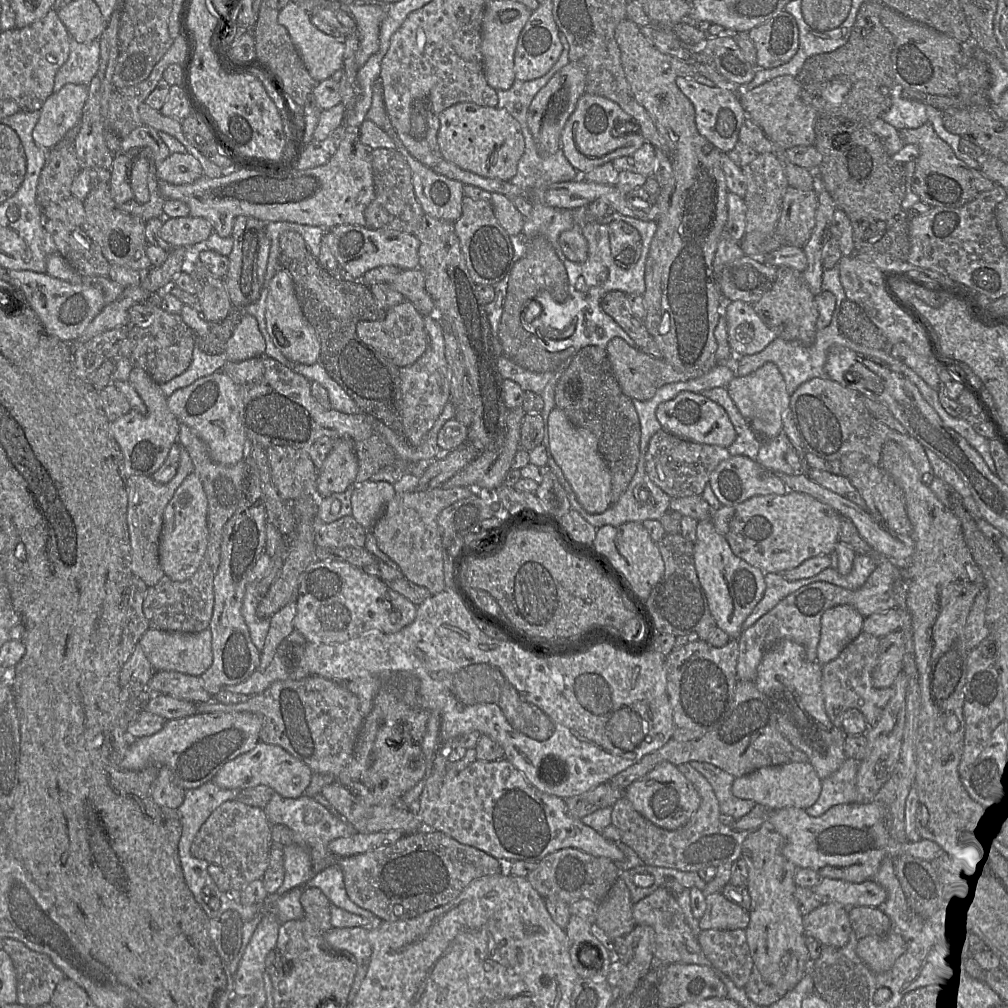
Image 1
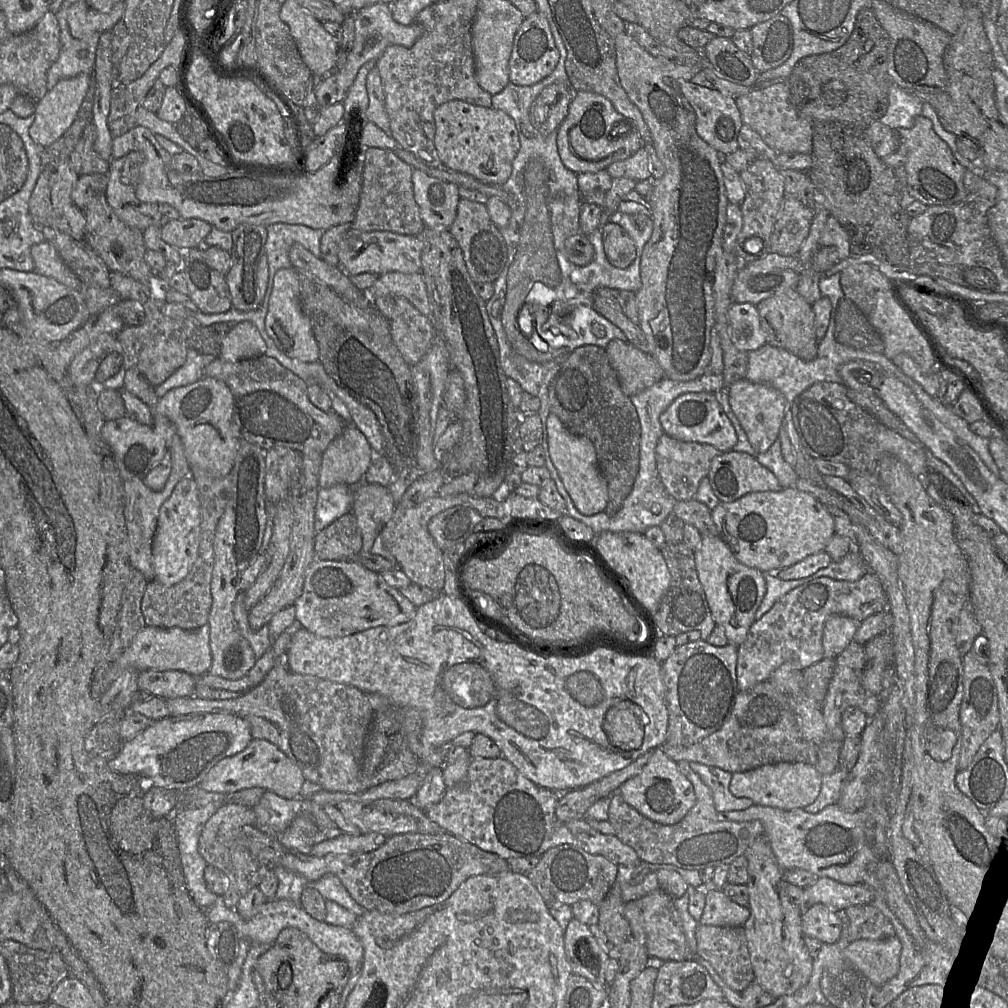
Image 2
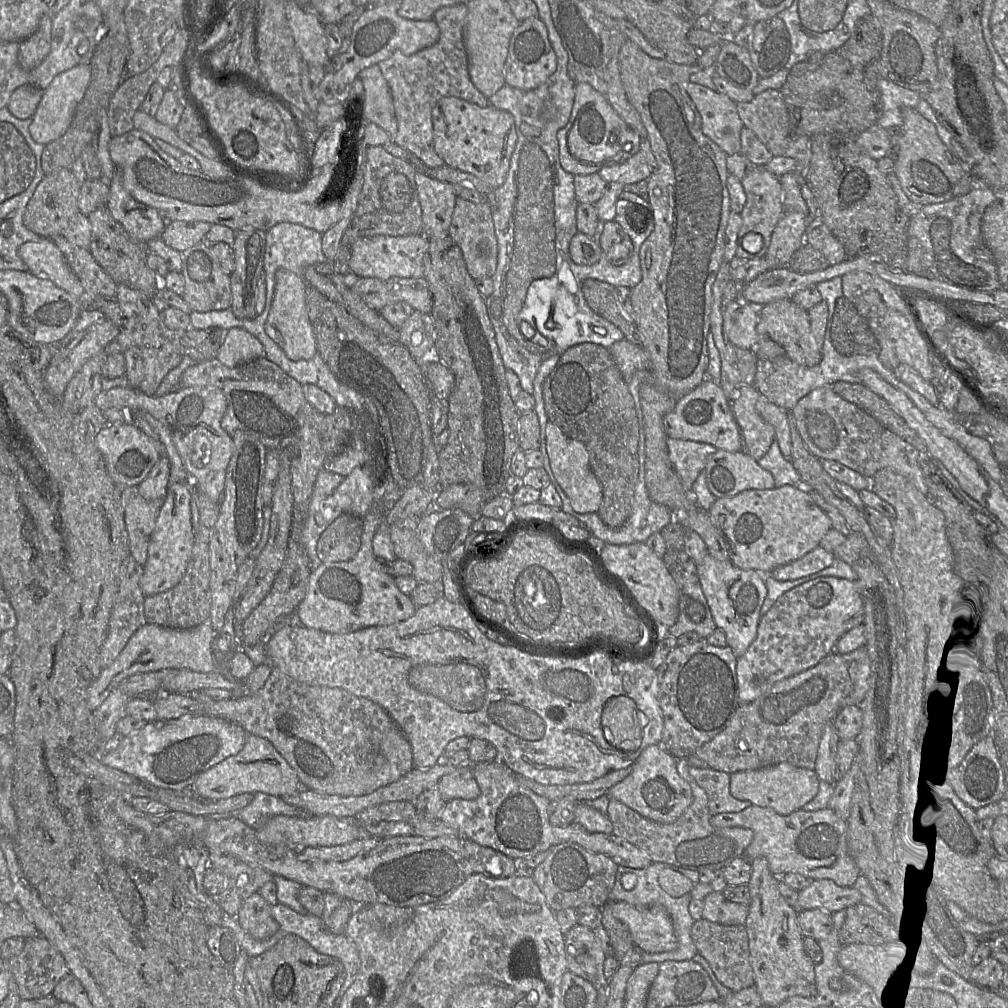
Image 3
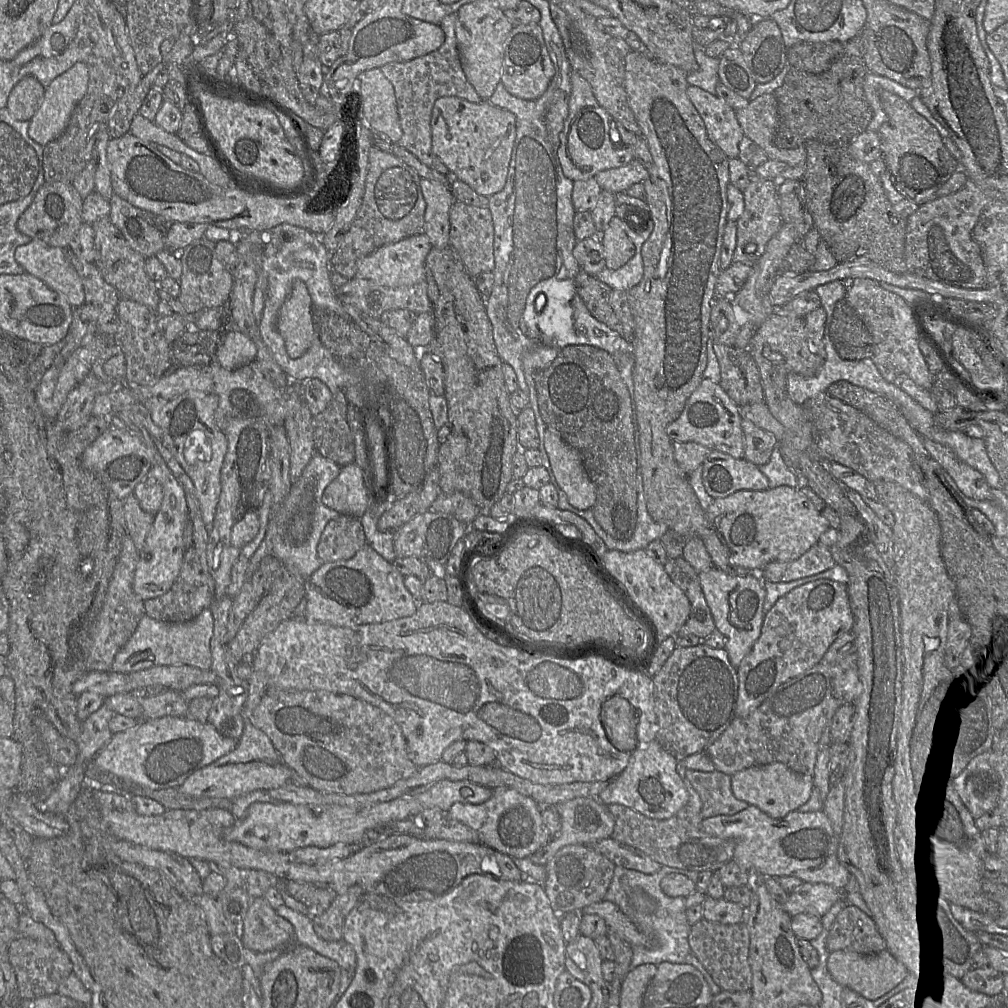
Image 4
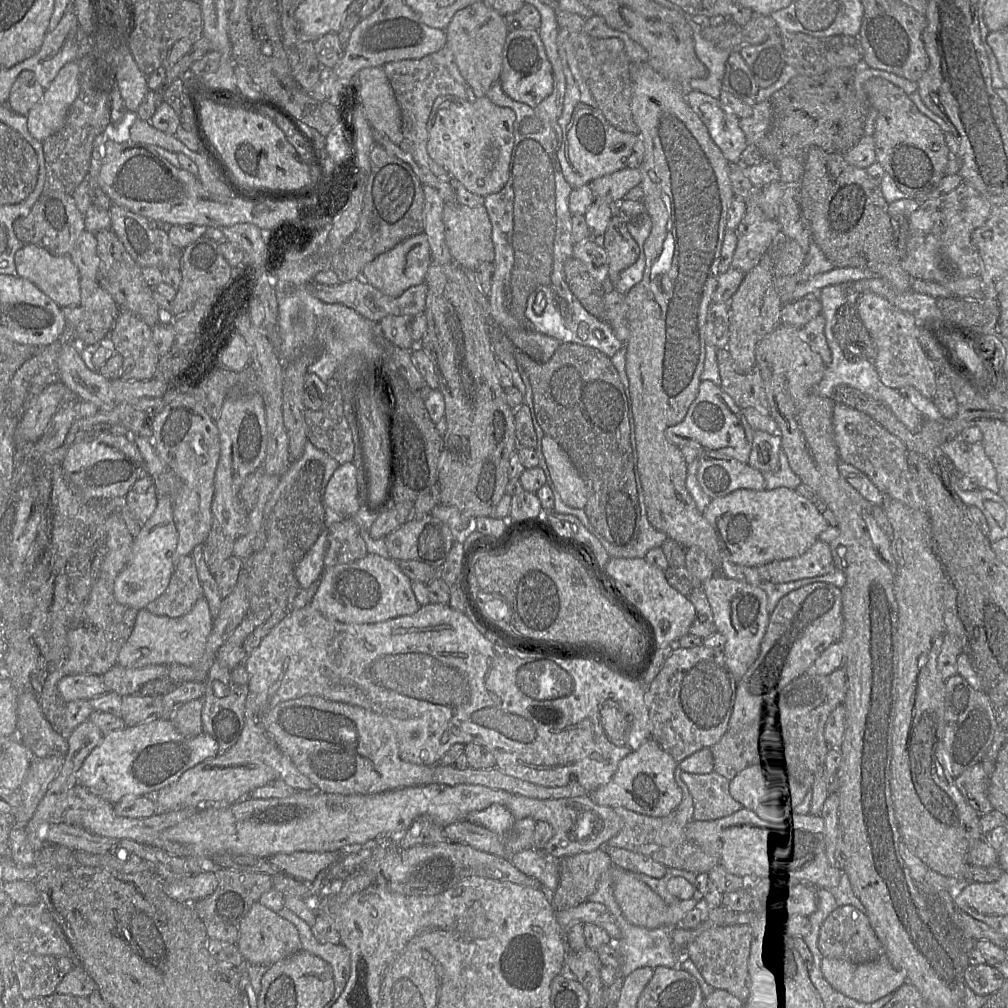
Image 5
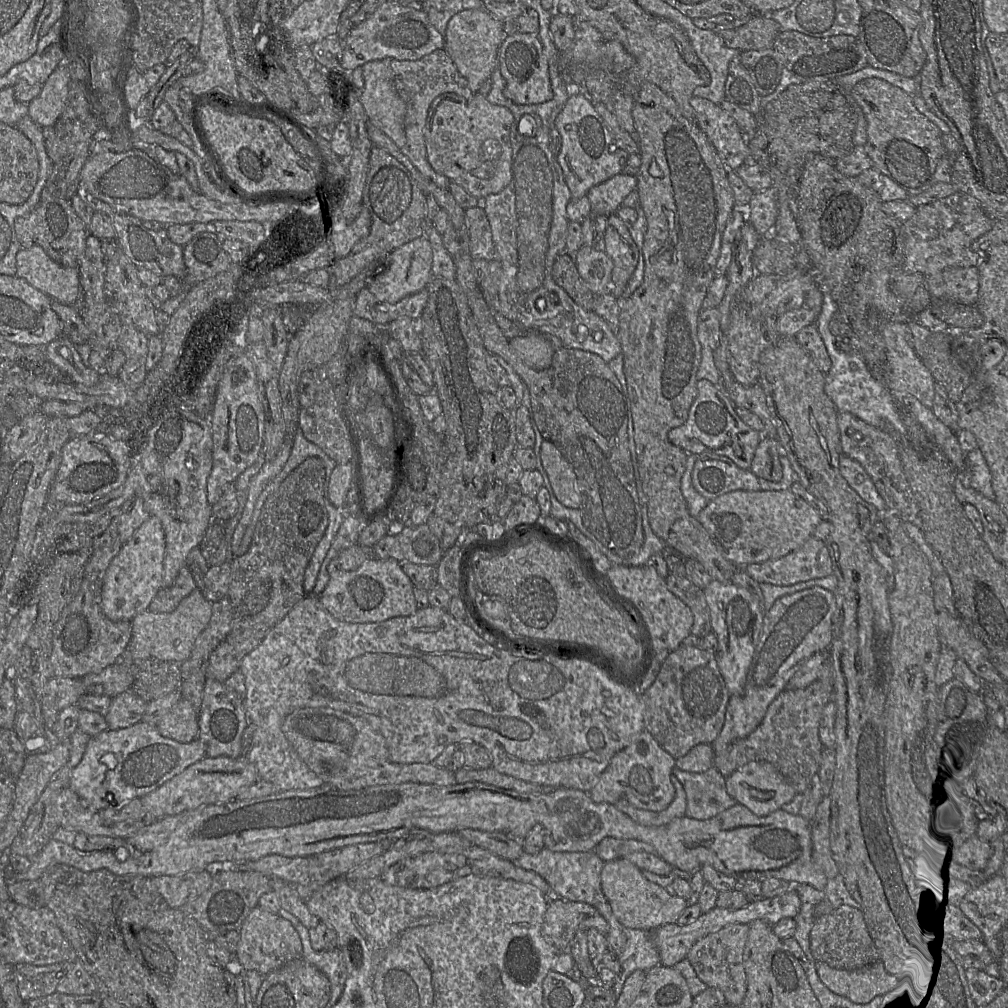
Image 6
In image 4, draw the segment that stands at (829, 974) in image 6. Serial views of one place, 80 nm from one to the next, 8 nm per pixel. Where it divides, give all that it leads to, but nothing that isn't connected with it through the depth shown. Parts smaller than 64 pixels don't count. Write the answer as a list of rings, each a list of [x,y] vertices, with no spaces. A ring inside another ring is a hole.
[[[886,949],[871,955],[843,950],[830,952],[827,970],[838,984],[855,991],[867,1000],[876,1000],[882,997],[902,982],[908,974],[905,966]]]

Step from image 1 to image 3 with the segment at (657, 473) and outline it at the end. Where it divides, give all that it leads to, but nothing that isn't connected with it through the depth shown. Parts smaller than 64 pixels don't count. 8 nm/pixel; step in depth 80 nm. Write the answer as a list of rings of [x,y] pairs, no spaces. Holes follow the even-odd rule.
[[[667,439],[669,459],[684,489],[692,492],[692,486],[704,471],[709,457],[718,449],[707,443],[691,440]]]

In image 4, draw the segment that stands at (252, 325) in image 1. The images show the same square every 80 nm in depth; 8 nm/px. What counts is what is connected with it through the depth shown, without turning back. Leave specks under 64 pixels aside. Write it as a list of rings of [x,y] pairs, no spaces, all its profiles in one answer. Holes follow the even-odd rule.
[[[229,330],[217,350],[217,361],[225,369],[235,370],[256,359],[257,347],[240,331]]]

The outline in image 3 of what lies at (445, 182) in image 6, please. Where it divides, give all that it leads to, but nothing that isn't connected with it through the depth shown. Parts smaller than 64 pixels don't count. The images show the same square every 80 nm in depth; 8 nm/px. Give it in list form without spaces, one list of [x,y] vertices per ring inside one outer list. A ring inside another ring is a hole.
[[[464,3],[439,8],[434,13],[433,20],[439,26],[440,37],[433,46],[422,49],[410,56],[406,56],[401,51],[396,50],[389,58],[377,63],[390,87],[393,98],[395,116],[398,123],[398,131],[393,141],[411,152],[430,168],[439,168],[446,165],[444,160],[435,152],[433,143],[432,109],[437,101],[443,97],[452,96],[480,107],[486,107],[490,104],[488,98],[470,80],[467,53],[463,40],[463,27],[466,22],[467,13],[467,5]]]

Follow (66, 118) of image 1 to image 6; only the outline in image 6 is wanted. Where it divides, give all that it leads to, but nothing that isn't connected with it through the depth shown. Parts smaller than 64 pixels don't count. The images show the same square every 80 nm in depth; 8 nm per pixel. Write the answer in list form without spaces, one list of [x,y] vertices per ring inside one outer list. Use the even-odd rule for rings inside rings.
[[[61,62],[43,84],[41,93],[28,104],[28,116],[41,128],[53,126],[62,114],[69,92],[70,73],[66,62]]]

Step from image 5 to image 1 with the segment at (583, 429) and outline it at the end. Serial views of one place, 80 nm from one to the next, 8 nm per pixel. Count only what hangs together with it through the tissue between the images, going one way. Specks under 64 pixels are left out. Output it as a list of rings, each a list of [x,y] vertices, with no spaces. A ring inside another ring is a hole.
[[[594,345],[580,349],[559,378],[554,400],[555,406],[564,412],[572,425],[588,429],[597,437],[599,452],[611,475],[612,503],[617,502],[637,469],[640,454],[640,421],[632,400],[622,392],[612,372],[606,350]]]

